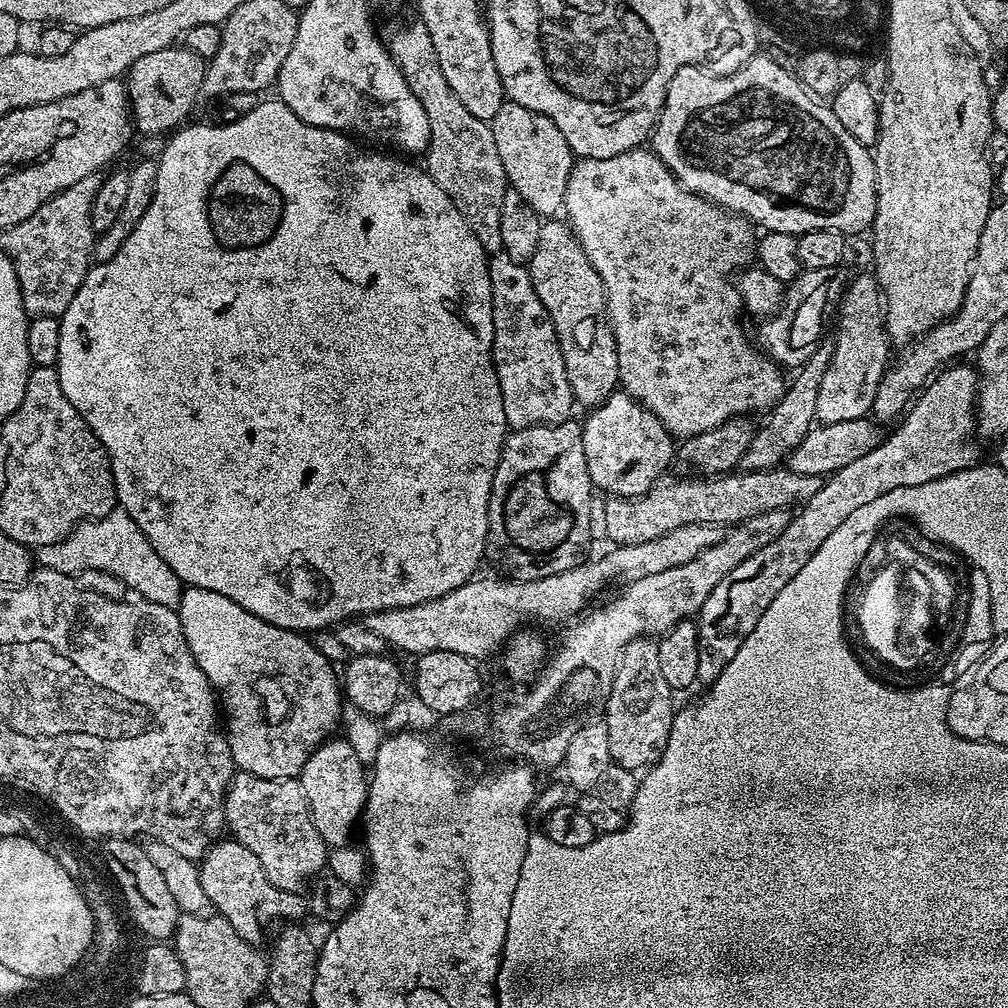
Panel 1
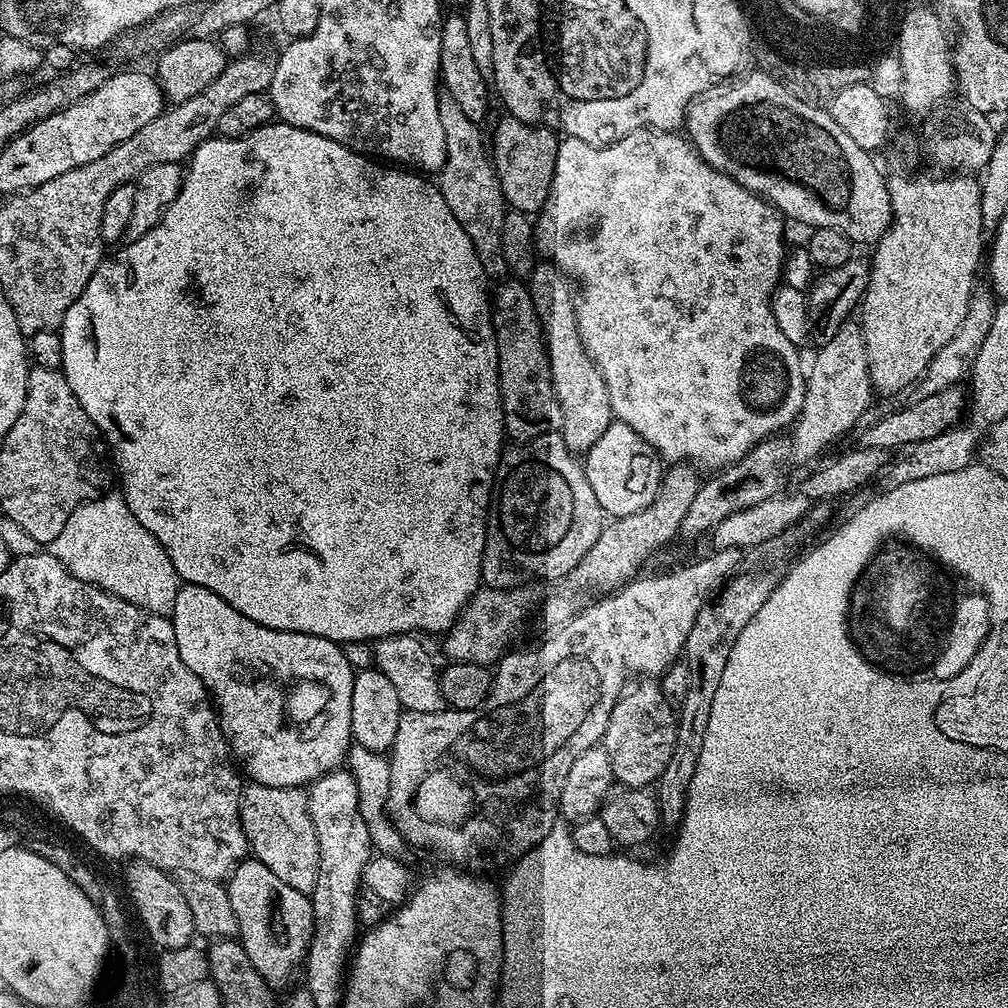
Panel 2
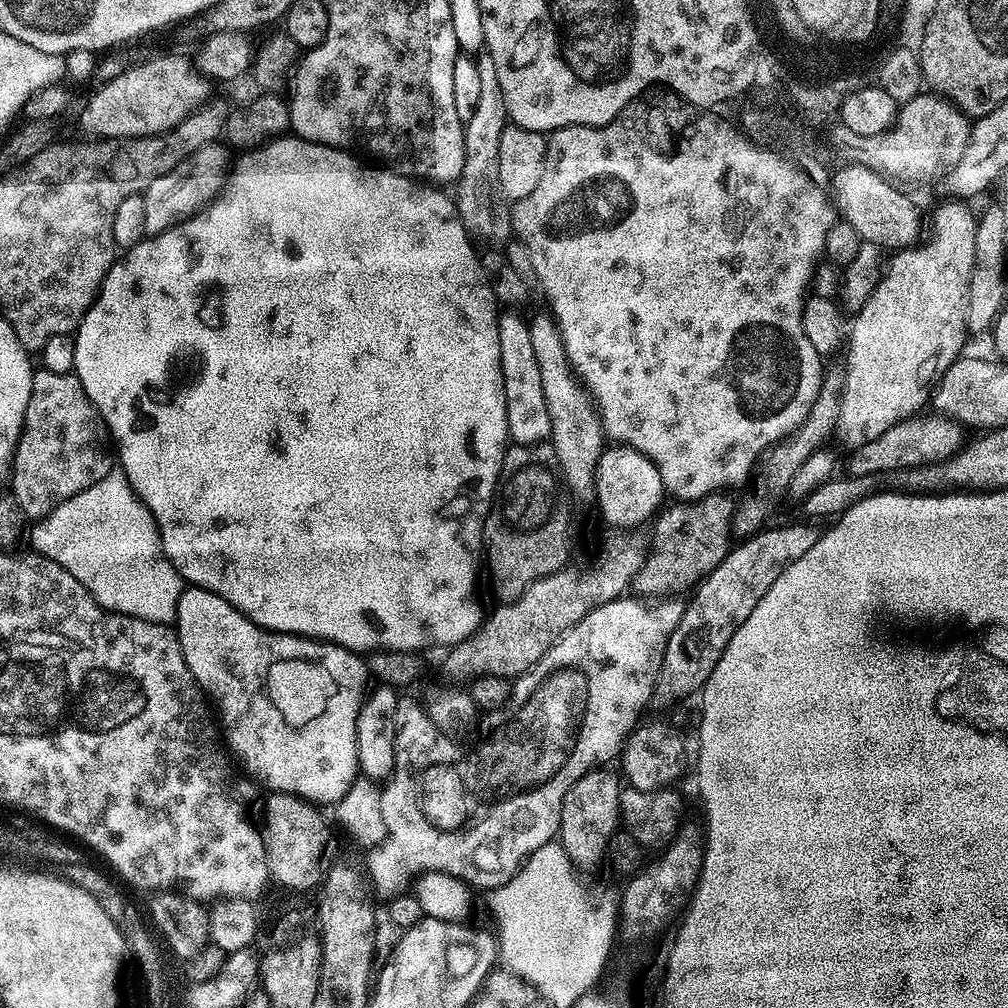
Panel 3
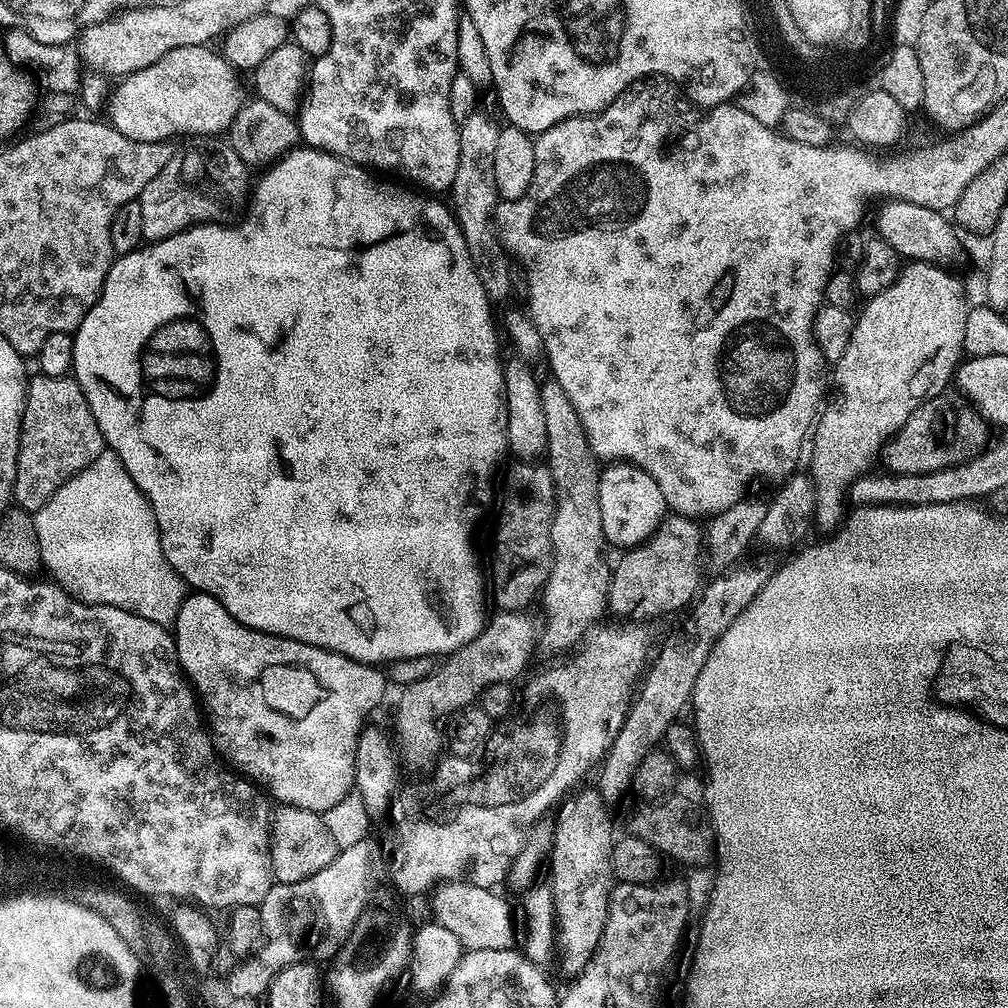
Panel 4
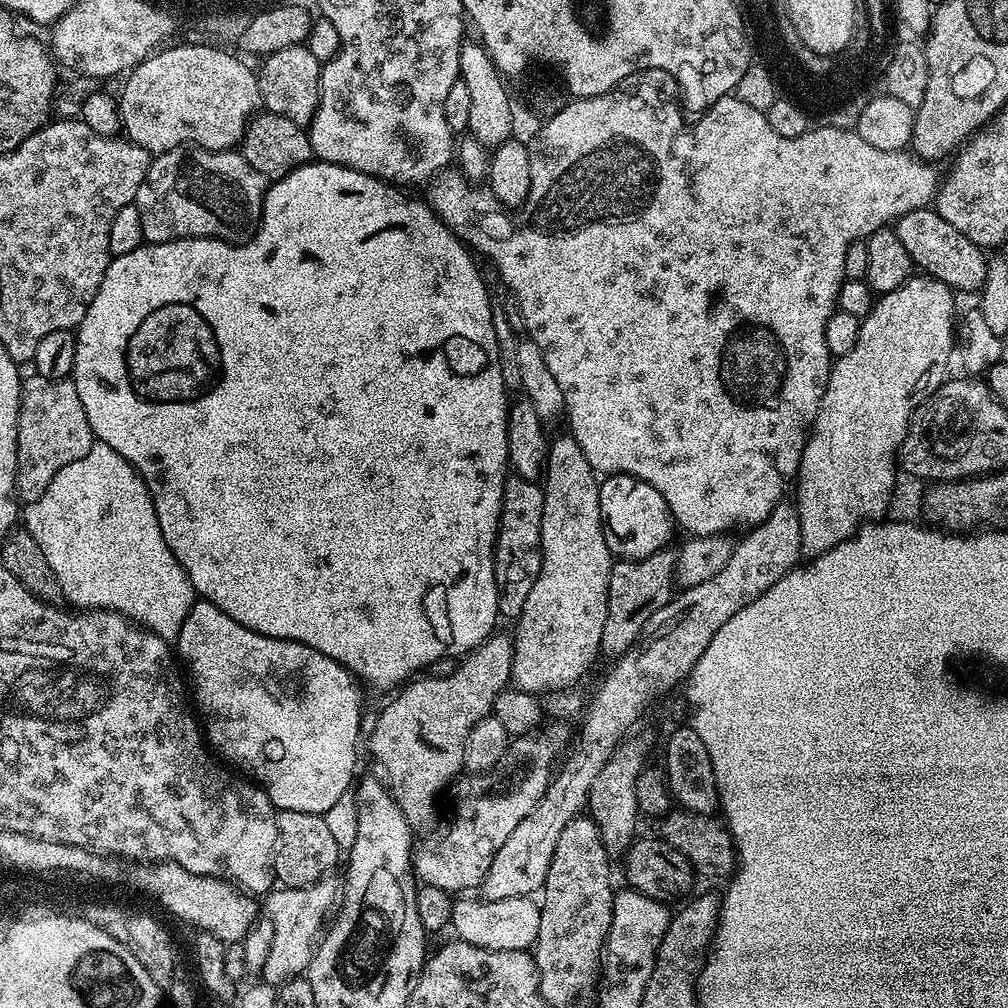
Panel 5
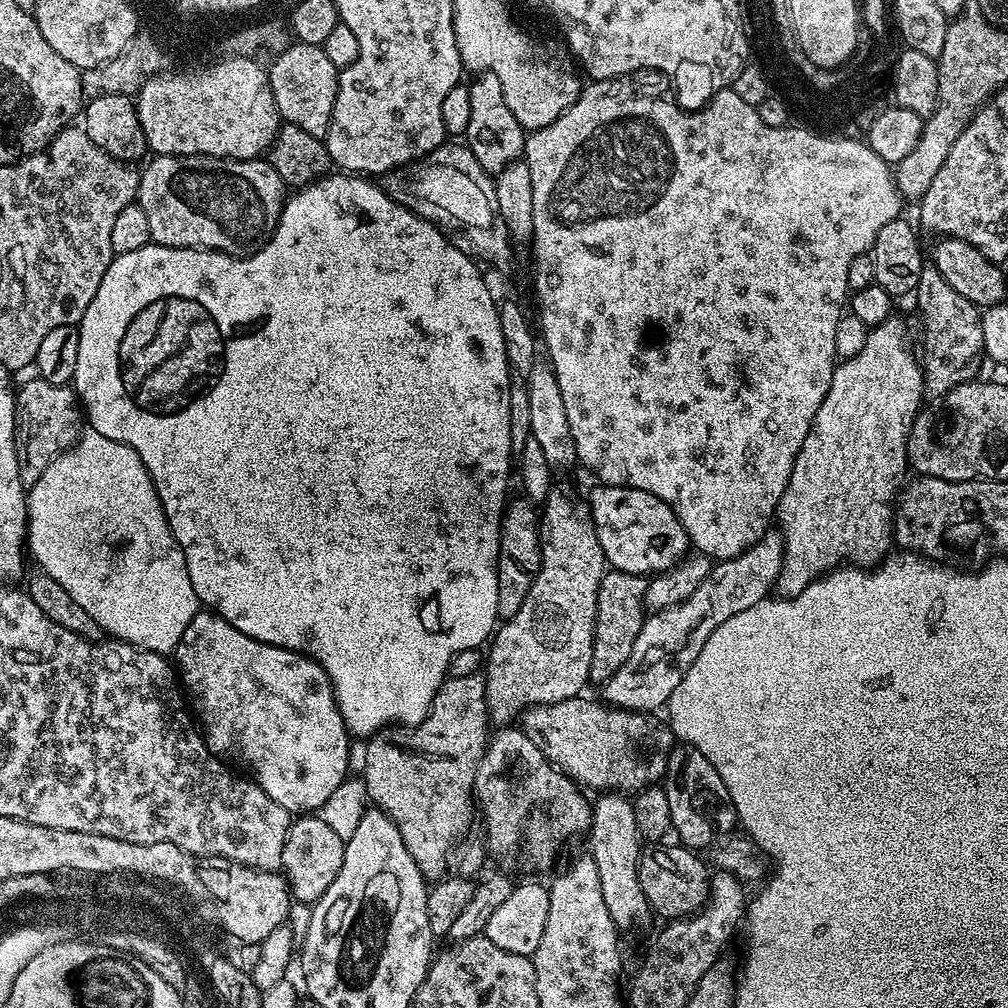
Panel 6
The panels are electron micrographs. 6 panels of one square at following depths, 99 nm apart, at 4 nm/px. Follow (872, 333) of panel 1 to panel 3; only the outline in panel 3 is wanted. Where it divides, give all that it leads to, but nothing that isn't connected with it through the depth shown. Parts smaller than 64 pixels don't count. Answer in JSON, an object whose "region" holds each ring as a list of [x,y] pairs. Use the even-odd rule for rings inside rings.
{"region":[[[825,371],[822,383],[818,390],[818,398],[814,398],[814,406],[810,406],[810,414],[794,429],[789,436],[785,436],[779,444],[774,444],[762,453],[754,465],[754,480],[764,490],[758,491],[754,496],[740,500],[736,507],[735,517],[732,519],[732,531],[735,537],[747,539],[761,531],[774,502],[789,491],[794,474],[801,469],[802,464],[814,452],[829,443],[831,436],[837,435],[840,426],[841,408],[845,393],[845,373]]]}

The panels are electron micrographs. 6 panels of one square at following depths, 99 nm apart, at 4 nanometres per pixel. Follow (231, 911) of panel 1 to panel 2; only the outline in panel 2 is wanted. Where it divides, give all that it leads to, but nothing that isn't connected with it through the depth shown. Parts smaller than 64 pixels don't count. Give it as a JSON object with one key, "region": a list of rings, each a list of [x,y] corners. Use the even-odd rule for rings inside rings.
{"region":[[[245,858],[239,862],[226,880],[230,906],[238,914],[240,945],[246,950],[246,958],[254,965],[254,970],[262,974],[269,988],[287,989],[296,971],[308,959],[308,947],[312,941],[314,910],[309,893],[286,886],[278,874],[266,870],[262,862],[255,858]]]}

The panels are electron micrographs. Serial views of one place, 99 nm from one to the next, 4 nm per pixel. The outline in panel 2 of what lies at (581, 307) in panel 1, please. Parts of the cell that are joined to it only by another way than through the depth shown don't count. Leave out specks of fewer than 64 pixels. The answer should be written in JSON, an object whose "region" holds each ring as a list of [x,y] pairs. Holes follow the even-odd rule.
{"region":[[[540,262],[531,276],[527,277],[526,283],[534,298],[534,310],[538,310],[538,318],[542,322],[552,385],[562,406],[560,432],[570,451],[574,454],[586,454],[594,446],[594,442],[598,442],[598,438],[606,434],[606,430],[614,423],[614,417],[606,378],[590,358],[590,354],[586,354],[586,346],[582,346],[582,334],[578,334],[578,296],[574,291],[573,281],[555,264]]]}

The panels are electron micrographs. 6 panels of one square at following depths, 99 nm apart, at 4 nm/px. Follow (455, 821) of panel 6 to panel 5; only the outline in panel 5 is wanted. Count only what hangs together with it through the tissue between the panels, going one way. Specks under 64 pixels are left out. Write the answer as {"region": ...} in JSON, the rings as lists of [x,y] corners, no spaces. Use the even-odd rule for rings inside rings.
{"region":[[[493,634],[483,644],[473,648],[457,663],[454,674],[446,678],[428,676],[405,683],[396,696],[380,712],[372,733],[367,733],[368,752],[376,763],[375,771],[380,780],[391,789],[393,798],[400,807],[412,830],[428,828],[436,820],[436,799],[440,791],[447,789],[465,771],[468,736],[479,720],[492,712],[496,695],[509,687],[512,674],[512,641],[506,635]]]}

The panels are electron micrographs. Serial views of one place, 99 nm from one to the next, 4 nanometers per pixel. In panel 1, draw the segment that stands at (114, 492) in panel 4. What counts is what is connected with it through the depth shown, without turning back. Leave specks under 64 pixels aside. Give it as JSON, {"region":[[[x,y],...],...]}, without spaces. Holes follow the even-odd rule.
{"region":[[[119,506],[113,508],[108,516],[85,520],[73,528],[59,544],[35,549],[34,556],[41,565],[51,566],[59,572],[105,572],[150,602],[158,602],[167,608],[180,607],[182,582],[178,574],[174,574],[174,570],[170,570],[170,566],[158,558],[158,550],[150,546],[146,534],[138,530],[134,518],[130,518],[130,514],[126,514]]]}

